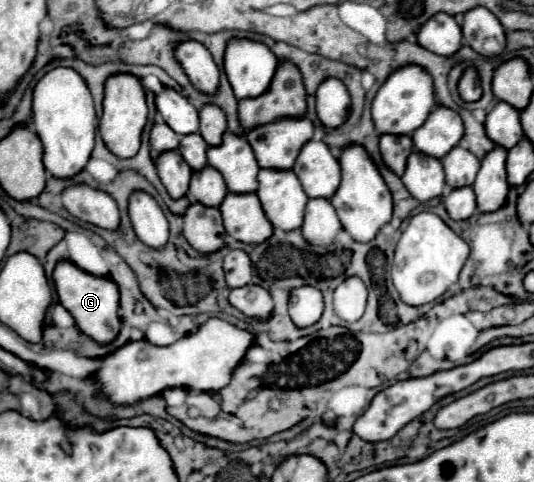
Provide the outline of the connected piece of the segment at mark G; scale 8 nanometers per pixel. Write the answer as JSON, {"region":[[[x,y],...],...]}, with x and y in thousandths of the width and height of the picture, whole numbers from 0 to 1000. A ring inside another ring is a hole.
{"region":[[[109,541],[97,566],[97,583],[109,608],[109,624],[131,645],[142,674],[154,691],[172,699],[184,712],[206,712],[225,687],[225,658],[221,658],[221,591],[206,583],[206,575],[184,575],[154,562],[131,541]]]}

